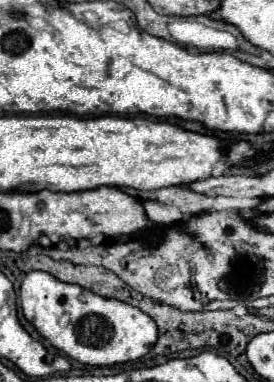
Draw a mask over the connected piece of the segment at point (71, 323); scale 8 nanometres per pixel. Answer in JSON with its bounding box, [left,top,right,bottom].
[21,272,157,366]

